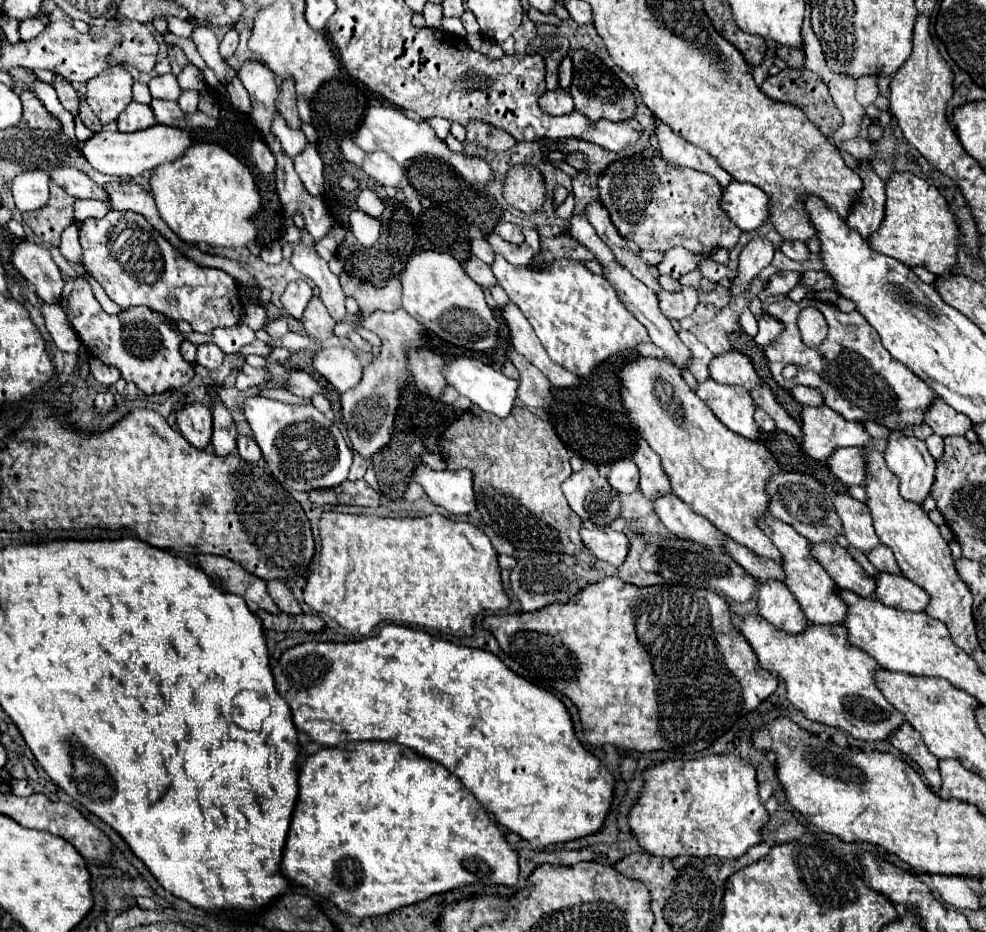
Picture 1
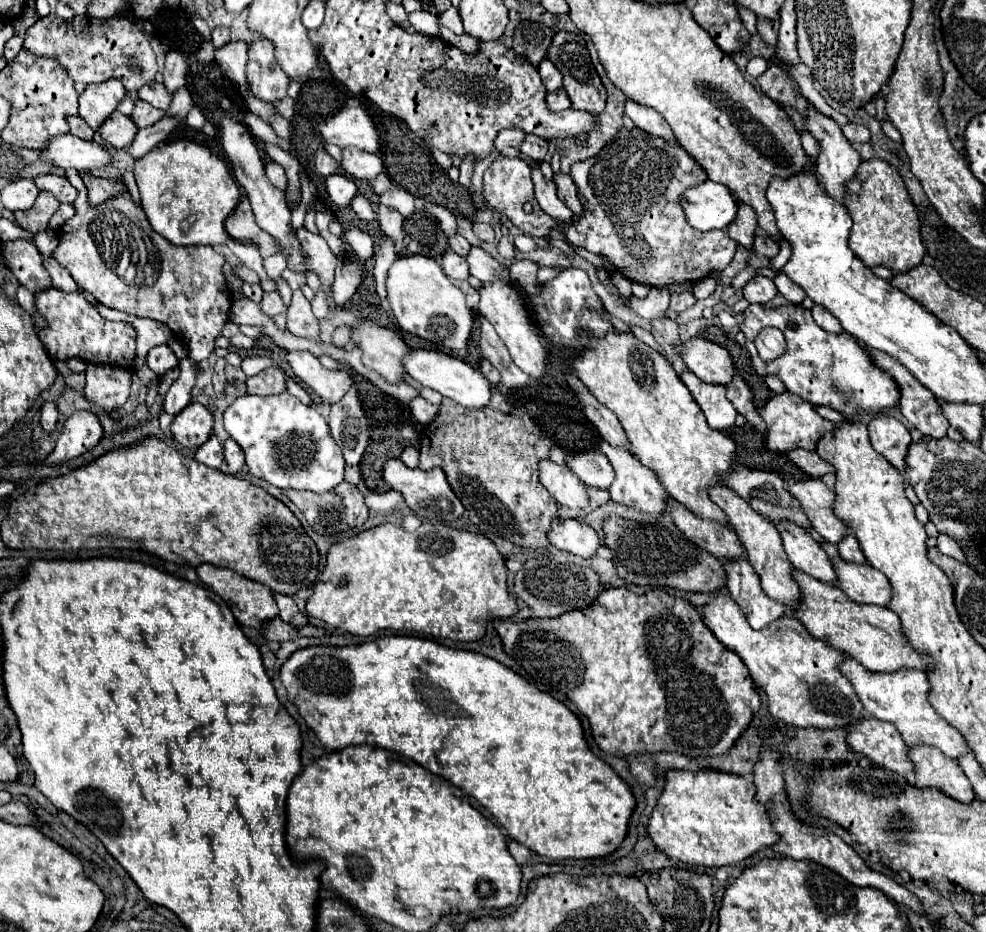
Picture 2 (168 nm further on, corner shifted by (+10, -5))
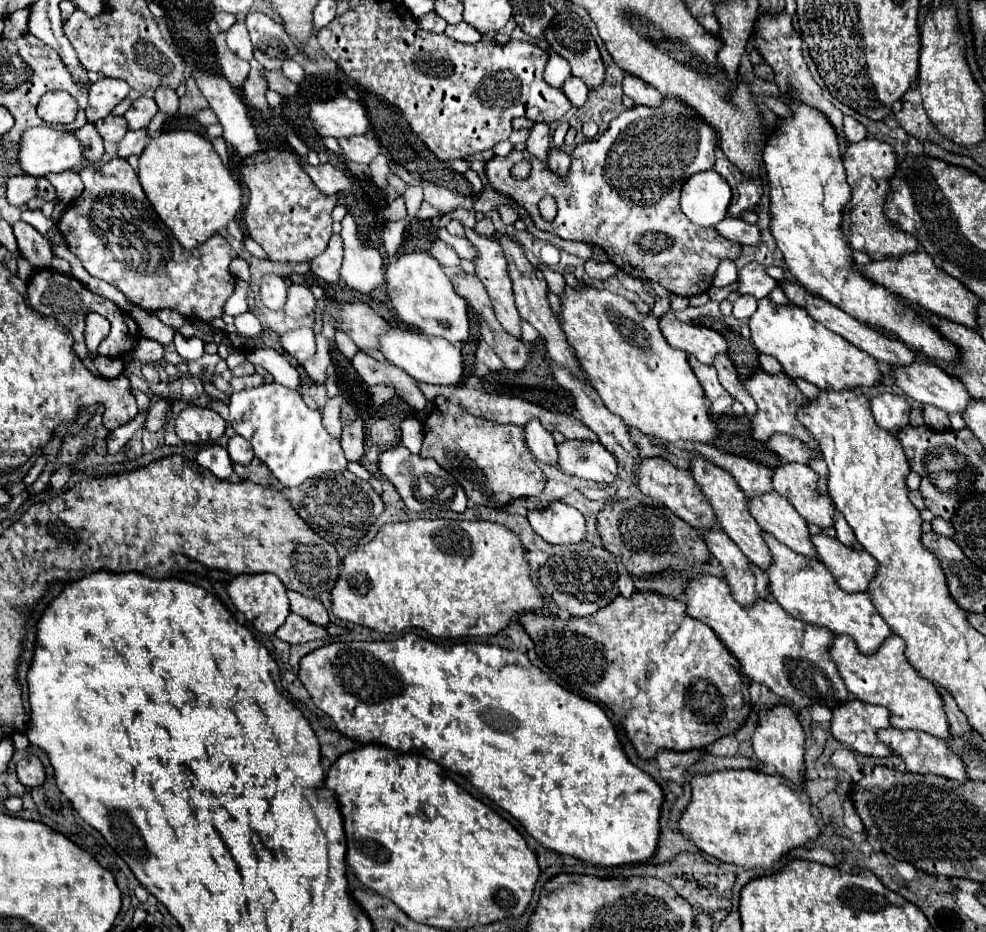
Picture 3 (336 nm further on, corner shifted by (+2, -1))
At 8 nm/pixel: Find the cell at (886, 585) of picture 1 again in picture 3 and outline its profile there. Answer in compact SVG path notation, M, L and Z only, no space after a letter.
M823 534L811 536L811 542L817 550L819 560L829 568L839 586L845 586L845 592L865 592L871 578L877 572L877 560L865 550L851 550L843 546L837 538Z

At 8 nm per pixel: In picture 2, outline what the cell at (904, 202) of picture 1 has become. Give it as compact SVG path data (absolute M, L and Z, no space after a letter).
M865 160L859 166L857 178L849 184L849 198L845 200L847 210L853 218L849 236L851 250L869 266L887 266L893 272L907 272L919 266L925 258L925 244L919 234L917 208L905 188L899 172L883 160Z

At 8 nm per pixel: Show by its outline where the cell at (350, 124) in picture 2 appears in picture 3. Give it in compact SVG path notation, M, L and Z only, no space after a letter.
M339 94L329 100L309 104L309 120L319 136L357 136L369 132L369 120L361 102Z

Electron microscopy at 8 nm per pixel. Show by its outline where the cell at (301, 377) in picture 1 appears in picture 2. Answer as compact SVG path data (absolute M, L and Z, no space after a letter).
M271 366L257 376L247 378L247 392L257 396L275 396L281 392L287 392L287 378L281 368Z

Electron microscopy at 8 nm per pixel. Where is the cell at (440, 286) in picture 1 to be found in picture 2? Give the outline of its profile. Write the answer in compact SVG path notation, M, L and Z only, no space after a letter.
M421 254L397 258L387 276L387 300L397 324L419 338L449 350L465 350L473 330L473 312L465 304L465 294L445 276L441 266Z

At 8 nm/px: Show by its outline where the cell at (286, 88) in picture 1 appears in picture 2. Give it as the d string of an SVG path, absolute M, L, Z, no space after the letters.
M257 40L249 46L247 78L251 82L253 96L269 104L287 96L289 76L275 62L273 44L269 40Z

